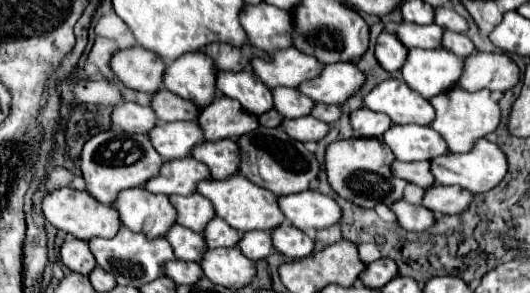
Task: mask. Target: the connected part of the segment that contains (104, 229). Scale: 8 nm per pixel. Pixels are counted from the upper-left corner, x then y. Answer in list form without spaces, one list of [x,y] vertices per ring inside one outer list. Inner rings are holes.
[[[63,187],[59,191],[49,193],[43,199],[43,215],[57,229],[61,229],[77,239],[83,239],[83,241],[89,241],[93,237],[107,237],[107,239],[115,237],[115,233],[121,227],[119,213],[113,207],[107,207],[107,205],[95,201],[87,191],[77,191],[71,187]]]

